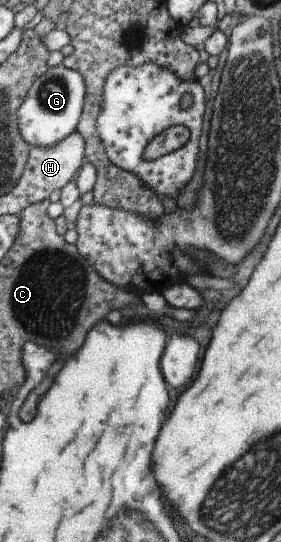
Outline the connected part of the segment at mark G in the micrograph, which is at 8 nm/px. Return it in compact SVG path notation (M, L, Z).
M63 64L49 67L49 71L37 77L25 104L18 113L22 136L32 145L51 147L61 143L74 133L81 121L88 93L84 75L79 70Z

